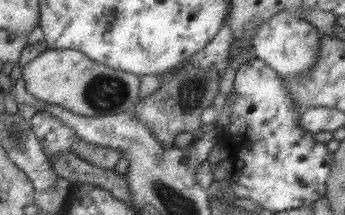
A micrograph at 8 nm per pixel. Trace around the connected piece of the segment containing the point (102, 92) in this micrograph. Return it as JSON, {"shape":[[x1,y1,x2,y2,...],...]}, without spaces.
{"shape":[[46,49,21,68,24,87,35,99,57,105,80,116,115,115,139,99,139,76,107,67,74,49]]}

